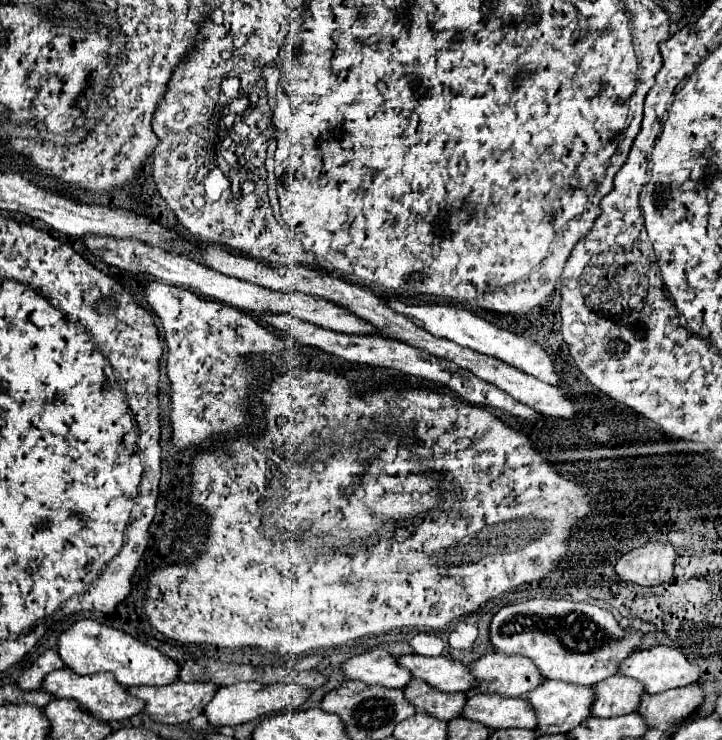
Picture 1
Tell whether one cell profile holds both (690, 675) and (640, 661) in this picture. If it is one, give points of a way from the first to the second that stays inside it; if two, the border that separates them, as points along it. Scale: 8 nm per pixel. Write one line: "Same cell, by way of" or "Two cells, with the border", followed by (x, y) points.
Same cell, by way of (676, 672), (640, 665)

